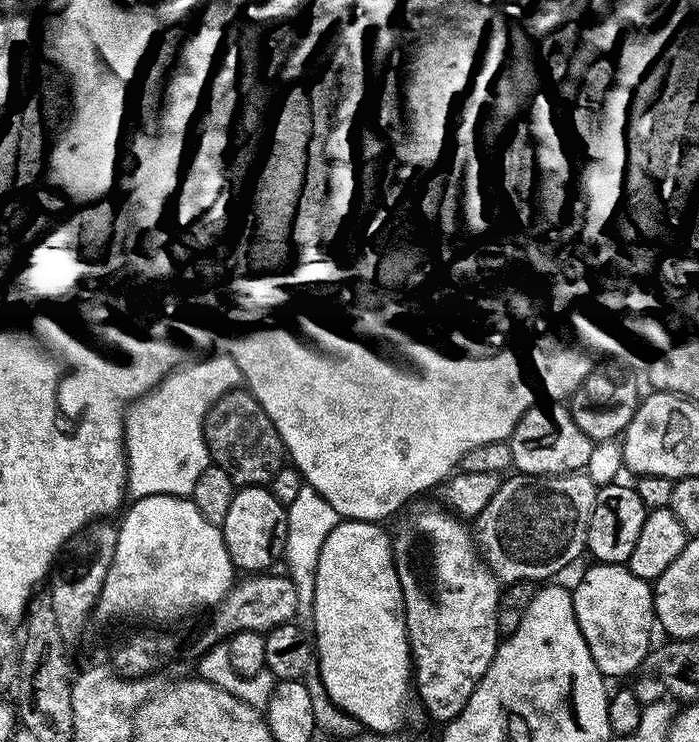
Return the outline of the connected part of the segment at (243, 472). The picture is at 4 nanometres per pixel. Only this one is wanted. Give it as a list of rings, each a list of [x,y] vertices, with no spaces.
[[[233,390],[225,394],[204,419],[204,442],[208,447],[208,459],[217,464],[226,474],[230,474],[233,484],[237,486],[264,486],[285,467],[286,453],[284,443],[270,418],[262,410],[255,396],[247,390]]]

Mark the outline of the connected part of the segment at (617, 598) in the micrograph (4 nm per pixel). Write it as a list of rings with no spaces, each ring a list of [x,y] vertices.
[[[623,564],[591,565],[580,585],[572,592],[572,605],[582,638],[590,650],[590,658],[606,678],[628,676],[647,661],[654,632],[652,589],[649,581],[638,578]]]

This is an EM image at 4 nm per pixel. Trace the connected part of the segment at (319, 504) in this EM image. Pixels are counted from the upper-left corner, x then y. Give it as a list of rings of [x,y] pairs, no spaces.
[[[306,482],[299,488],[297,496],[292,504],[286,507],[286,510],[287,532],[282,564],[285,564],[287,568],[285,571],[289,580],[294,582],[295,594],[298,597],[296,617],[299,621],[306,622],[311,619],[313,612],[315,572],[317,571],[320,549],[332,528],[337,526],[340,517],[337,511]]]

